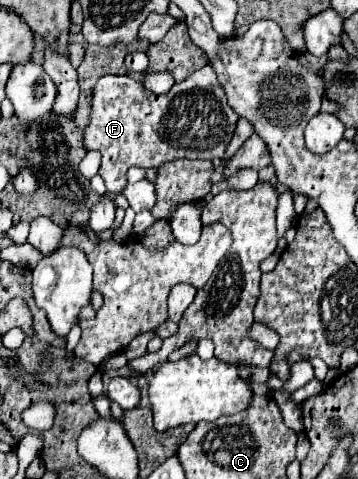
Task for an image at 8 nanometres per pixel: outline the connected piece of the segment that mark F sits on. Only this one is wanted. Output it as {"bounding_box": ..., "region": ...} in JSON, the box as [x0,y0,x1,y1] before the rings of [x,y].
{"bounding_box":[83,66,239,194],"region":[[[211,66],[193,72],[181,84],[173,84],[165,94],[153,94],[131,76],[103,76],[91,90],[91,114],[89,124],[83,130],[83,144],[85,150],[101,152],[99,174],[105,180],[107,192],[117,194],[127,186],[127,170],[131,166],[161,166],[177,158],[221,158],[235,132],[237,120],[239,116],[227,104],[225,90],[217,82]]]}

